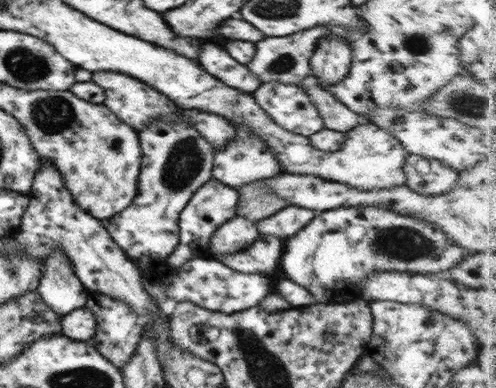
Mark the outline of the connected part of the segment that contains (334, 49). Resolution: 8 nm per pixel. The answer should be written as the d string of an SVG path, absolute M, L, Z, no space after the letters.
M329 34L321 38L311 59L311 72L319 84L336 84L347 77L351 66L351 47L343 38Z

